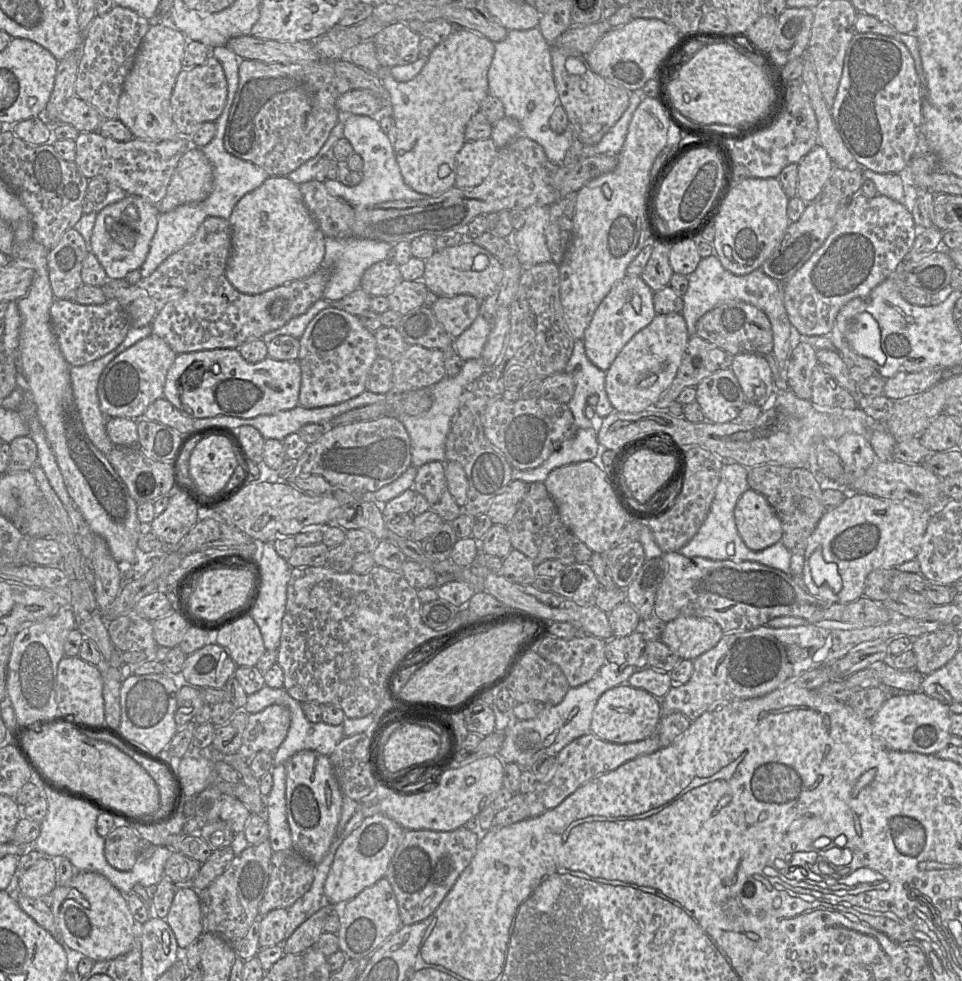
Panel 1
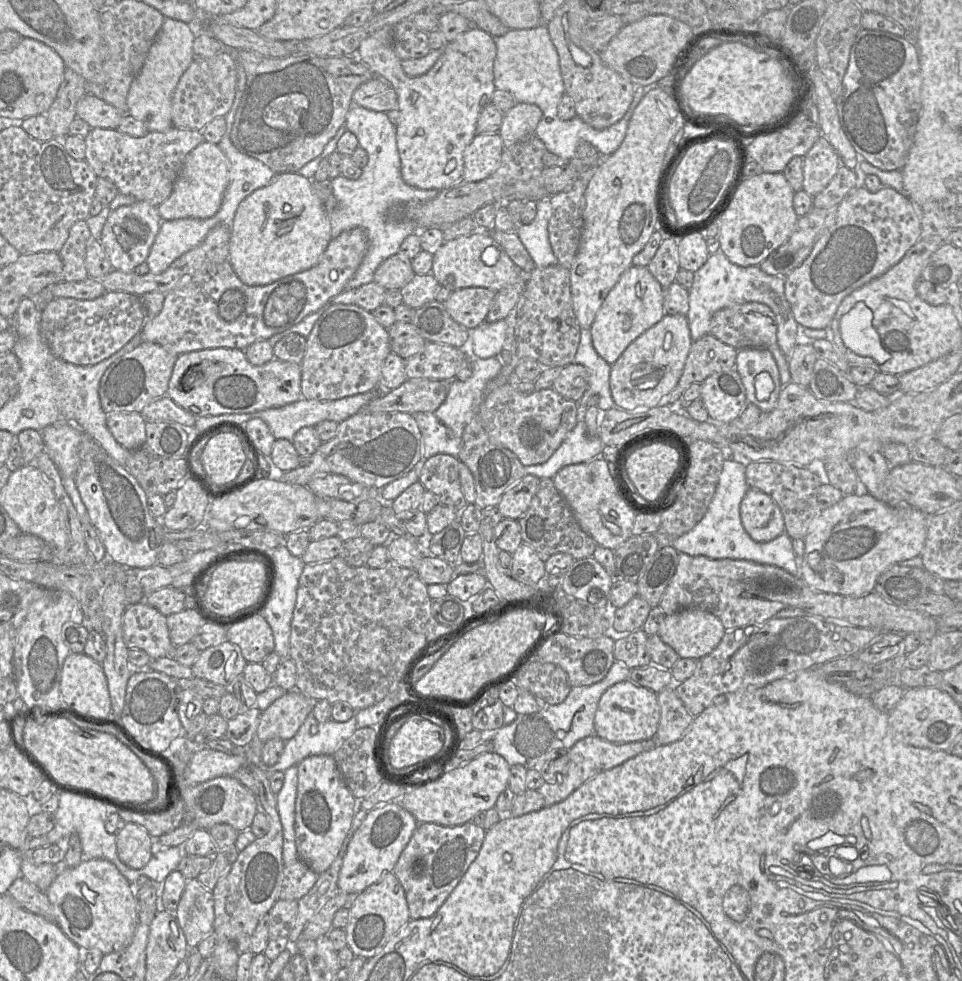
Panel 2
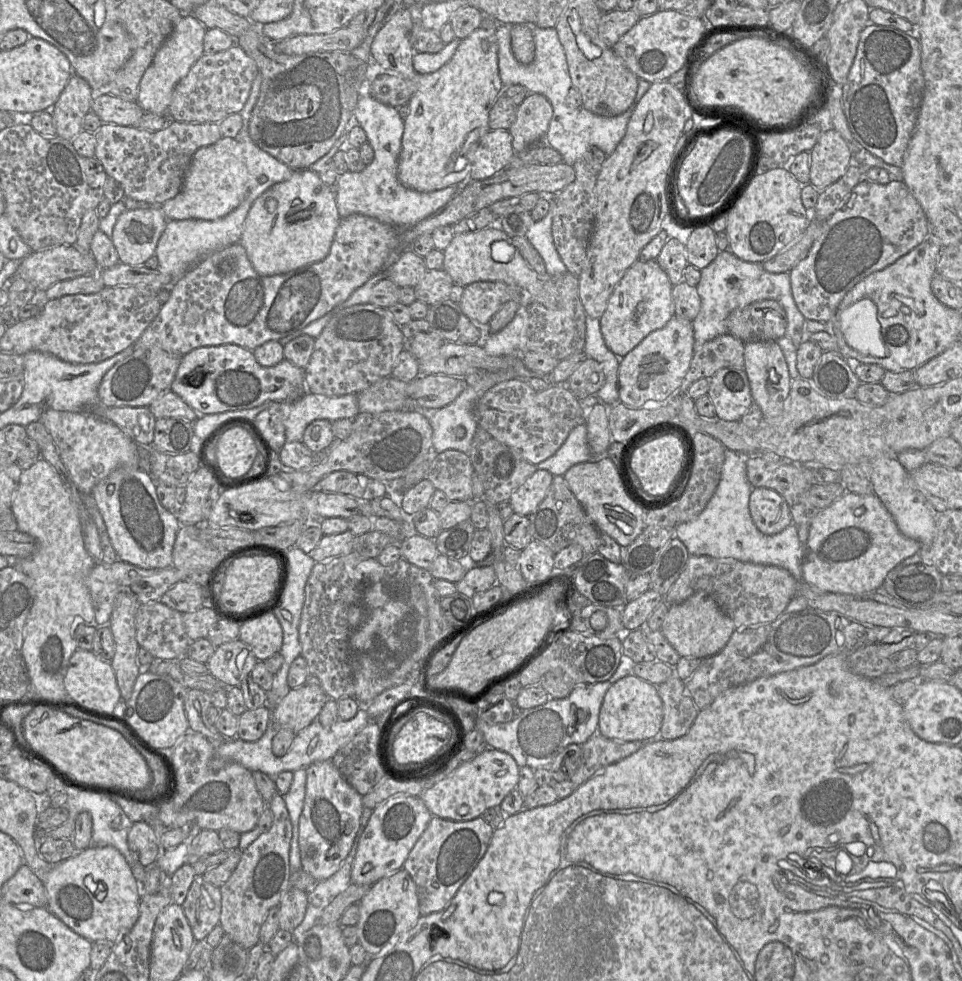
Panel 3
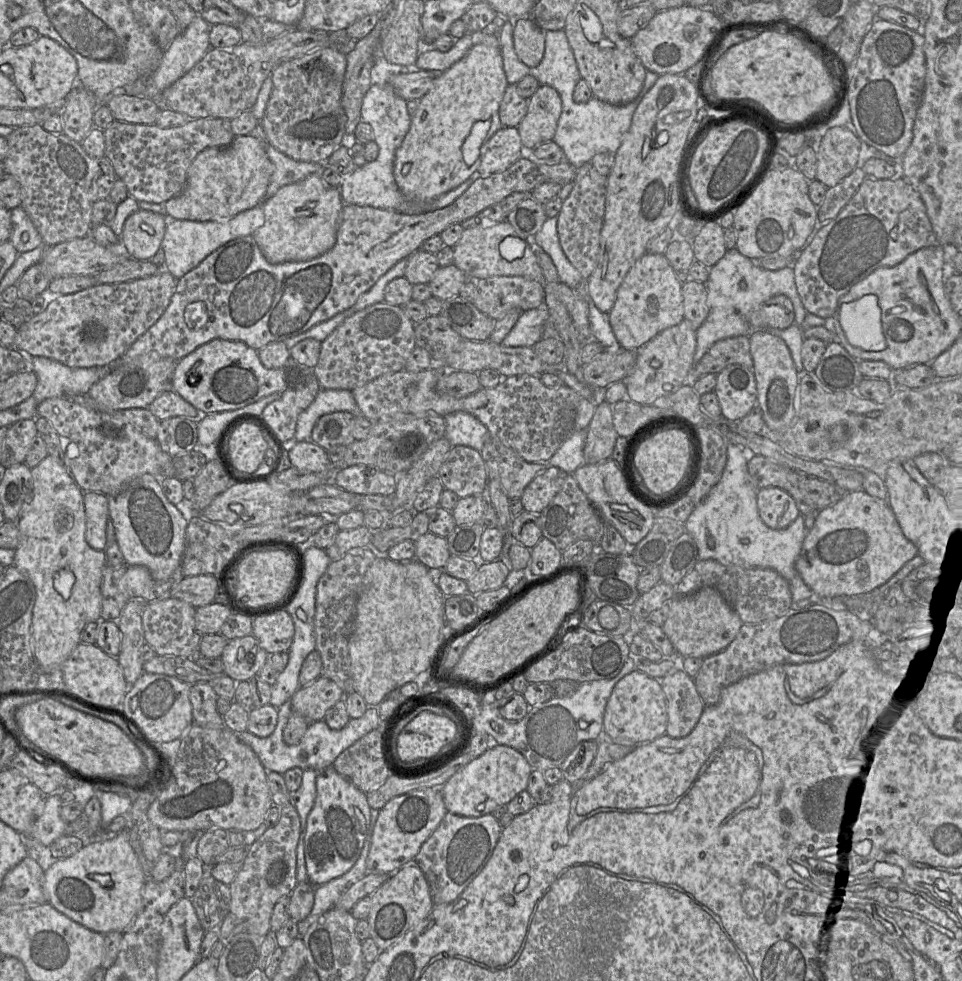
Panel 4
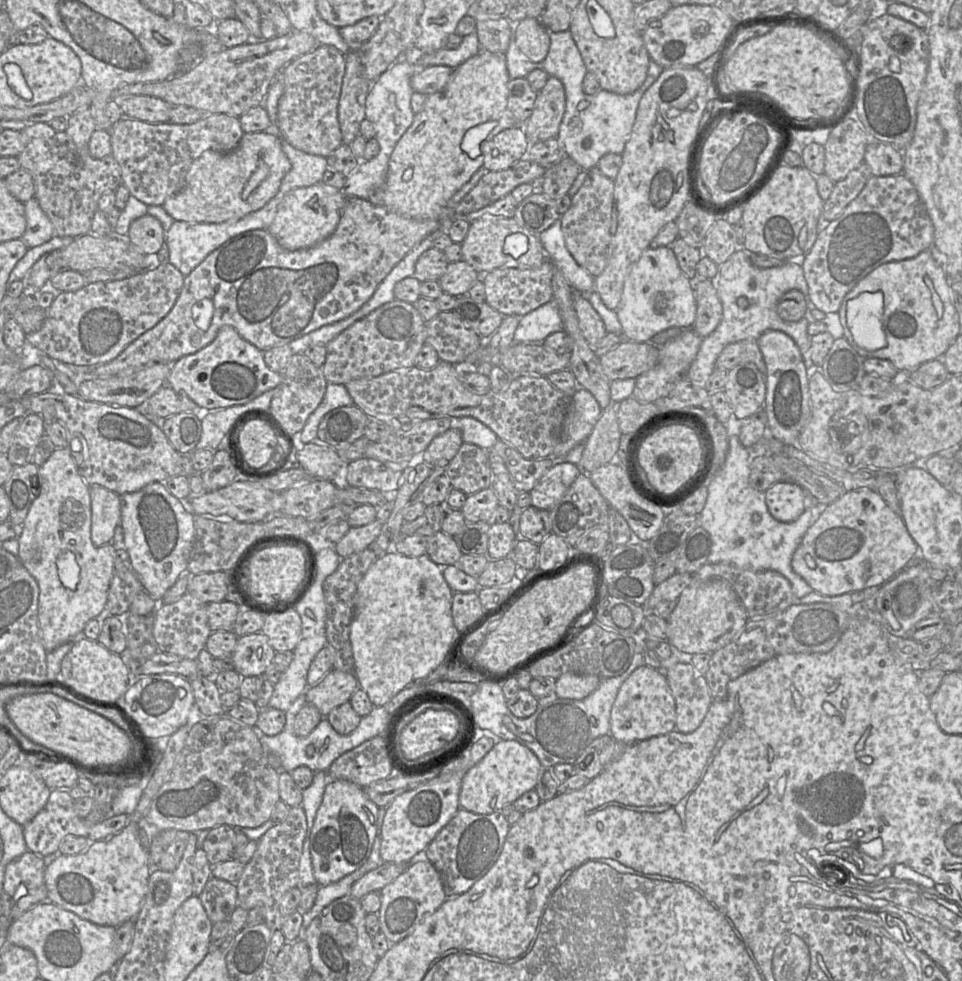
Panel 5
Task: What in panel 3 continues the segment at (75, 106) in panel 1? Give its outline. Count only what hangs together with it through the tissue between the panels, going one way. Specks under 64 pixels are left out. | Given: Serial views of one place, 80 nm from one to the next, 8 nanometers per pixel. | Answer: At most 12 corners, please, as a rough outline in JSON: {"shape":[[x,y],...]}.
{"shape":[[96,94],[103,123],[133,126],[145,111],[137,101]]}

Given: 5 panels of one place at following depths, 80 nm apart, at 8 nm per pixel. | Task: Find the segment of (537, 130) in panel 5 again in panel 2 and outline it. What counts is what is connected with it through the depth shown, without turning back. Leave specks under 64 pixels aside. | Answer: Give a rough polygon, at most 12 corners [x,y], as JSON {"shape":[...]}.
{"shape":[[516,103],[499,130],[504,148],[534,135],[542,111]]}

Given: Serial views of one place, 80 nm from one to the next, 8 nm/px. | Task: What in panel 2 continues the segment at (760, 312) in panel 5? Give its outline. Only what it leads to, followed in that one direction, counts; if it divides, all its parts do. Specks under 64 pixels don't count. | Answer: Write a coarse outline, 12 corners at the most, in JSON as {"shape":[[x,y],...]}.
{"shape":[[721,249],[694,272],[688,320],[692,340],[709,333],[717,311],[765,304],[786,361],[799,324],[785,277],[738,266]]}

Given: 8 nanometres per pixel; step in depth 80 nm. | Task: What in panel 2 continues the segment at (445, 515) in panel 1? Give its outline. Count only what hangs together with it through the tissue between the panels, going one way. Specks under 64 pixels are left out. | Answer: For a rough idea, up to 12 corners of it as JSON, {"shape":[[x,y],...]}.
{"shape":[[436,454],[418,479],[442,505],[468,505],[457,456]]}

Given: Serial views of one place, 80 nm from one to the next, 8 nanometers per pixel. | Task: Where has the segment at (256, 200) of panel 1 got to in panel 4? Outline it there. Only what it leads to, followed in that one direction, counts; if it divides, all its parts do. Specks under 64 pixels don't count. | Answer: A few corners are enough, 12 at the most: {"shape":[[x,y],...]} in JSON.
{"shape":[[319,174],[261,203],[251,236],[271,264],[336,242],[344,202]]}

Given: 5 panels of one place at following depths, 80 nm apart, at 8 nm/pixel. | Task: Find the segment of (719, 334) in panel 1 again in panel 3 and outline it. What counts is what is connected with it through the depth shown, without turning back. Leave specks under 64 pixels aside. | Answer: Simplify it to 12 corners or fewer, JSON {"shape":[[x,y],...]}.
{"shape":[[775,300],[731,312],[727,333],[744,343],[785,335],[786,315]]}

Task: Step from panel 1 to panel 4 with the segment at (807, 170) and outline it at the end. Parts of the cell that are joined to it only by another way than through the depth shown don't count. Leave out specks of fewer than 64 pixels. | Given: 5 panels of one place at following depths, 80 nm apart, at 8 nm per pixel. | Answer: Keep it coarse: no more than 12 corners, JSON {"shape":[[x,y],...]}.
{"shape":[[828,129],[816,149],[816,178],[838,184],[859,165],[861,140]]}

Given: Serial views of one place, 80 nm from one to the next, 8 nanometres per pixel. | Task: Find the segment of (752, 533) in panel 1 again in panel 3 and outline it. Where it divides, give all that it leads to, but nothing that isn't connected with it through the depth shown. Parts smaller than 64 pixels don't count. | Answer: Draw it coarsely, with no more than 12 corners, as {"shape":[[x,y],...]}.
{"shape":[[753,488],[749,510],[765,535],[793,524],[787,502],[772,489]]}

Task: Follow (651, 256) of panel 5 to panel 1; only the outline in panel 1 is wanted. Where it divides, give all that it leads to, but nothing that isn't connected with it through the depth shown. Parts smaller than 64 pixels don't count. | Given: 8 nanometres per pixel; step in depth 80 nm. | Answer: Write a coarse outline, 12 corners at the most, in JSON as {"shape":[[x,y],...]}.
{"shape":[[626,274],[595,310],[582,338],[607,371],[657,315],[640,275]]}

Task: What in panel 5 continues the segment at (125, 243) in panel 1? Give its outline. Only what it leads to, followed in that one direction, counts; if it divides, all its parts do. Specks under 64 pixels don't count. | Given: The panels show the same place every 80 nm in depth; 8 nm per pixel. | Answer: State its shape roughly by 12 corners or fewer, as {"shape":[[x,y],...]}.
{"shape":[[149,214],[131,222],[127,237],[155,255],[165,241],[162,224]]}

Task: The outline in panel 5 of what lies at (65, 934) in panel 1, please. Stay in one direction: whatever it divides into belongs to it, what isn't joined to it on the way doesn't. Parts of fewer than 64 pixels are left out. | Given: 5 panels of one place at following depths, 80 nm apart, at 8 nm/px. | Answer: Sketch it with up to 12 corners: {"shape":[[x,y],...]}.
{"shape":[[131,820],[45,867],[47,900],[94,924],[134,920],[148,850]]}

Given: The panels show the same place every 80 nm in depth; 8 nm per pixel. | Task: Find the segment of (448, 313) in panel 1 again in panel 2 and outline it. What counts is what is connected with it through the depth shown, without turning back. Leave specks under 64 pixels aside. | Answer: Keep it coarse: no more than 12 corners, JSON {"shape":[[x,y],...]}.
{"shape":[[453,291],[443,305],[454,321],[474,329],[486,321],[496,293]]}

